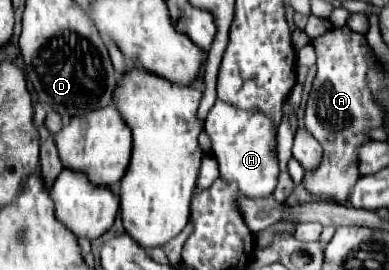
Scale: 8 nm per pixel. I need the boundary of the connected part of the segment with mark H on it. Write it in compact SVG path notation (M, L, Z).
M217 99L205 119L205 131L213 141L213 155L219 161L221 177L237 181L245 197L265 197L273 193L279 175L277 129L273 119L261 115L261 111L243 111Z

